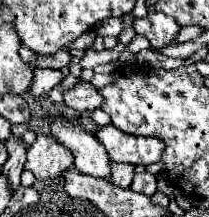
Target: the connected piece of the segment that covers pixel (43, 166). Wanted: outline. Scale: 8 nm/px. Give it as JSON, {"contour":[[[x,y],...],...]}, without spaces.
{"contour":[[[37,135],[35,143],[27,151],[25,169],[31,171],[39,181],[53,179],[73,165],[73,153],[57,143],[49,135]]]}

